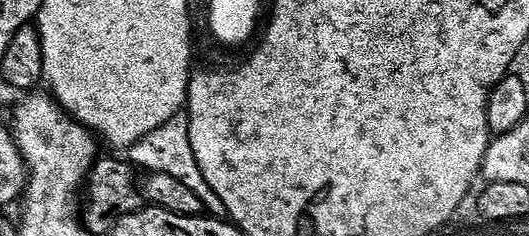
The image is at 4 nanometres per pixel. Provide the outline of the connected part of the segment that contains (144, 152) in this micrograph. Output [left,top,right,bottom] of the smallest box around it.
[125,111,227,219]

